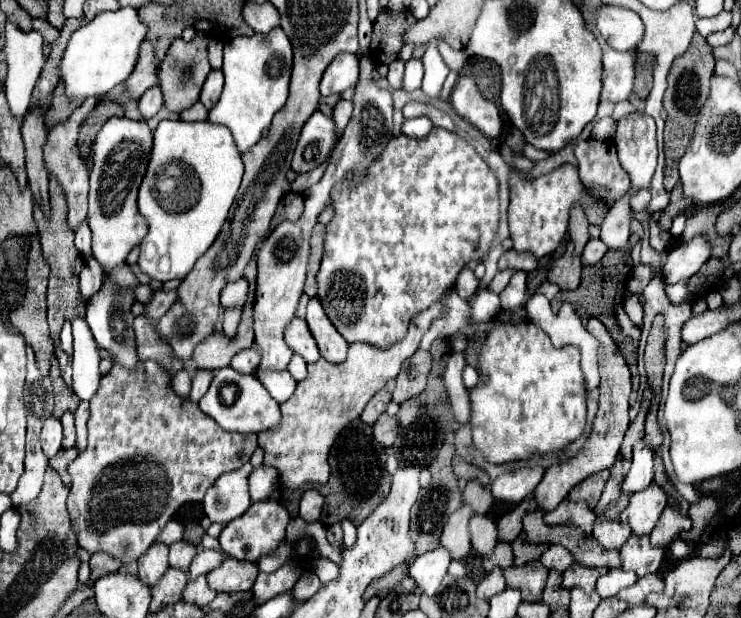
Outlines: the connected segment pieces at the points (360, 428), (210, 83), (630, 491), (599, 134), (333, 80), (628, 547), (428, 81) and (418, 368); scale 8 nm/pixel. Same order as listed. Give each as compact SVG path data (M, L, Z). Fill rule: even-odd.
M356 419L350 423L336 439L336 443L330 449L328 455L330 463L330 481L326 483L326 495L324 495L324 507L320 523L330 527L334 523L340 523L342 519L350 519L354 525L360 525L362 519L374 511L376 503L380 503L388 491L392 477L386 473L386 449L380 447L372 437L372 427Z
M214 69L210 71L210 75L206 77L206 83L202 87L202 95L200 95L200 101L206 105L206 109L210 109L216 99L220 97L222 93L222 85L224 85L224 75L220 69Z
M644 441L636 443L630 473L626 475L626 479L622 483L624 495L634 495L638 491L644 491L652 483L652 475L654 475L652 461L654 461L654 455L652 455L650 447Z
M604 117L600 121L596 121L594 129L592 129L592 137L594 139L602 139L602 141L610 141L616 133L616 121L612 117Z
M354 53L336 55L334 61L324 71L320 81L320 93L326 95L340 95L348 87L358 81L358 57Z
M632 535L628 539L628 543L624 543L624 547L620 549L620 559L622 559L622 569L624 571L634 571L638 577L656 573L660 563L662 563L664 551L652 547L646 539L636 539L636 535Z
M432 39L428 41L428 47L424 51L422 57L424 63L424 81L422 81L422 91L430 97L430 99L440 99L440 91L444 85L444 79L448 75L448 65L442 61L440 53L438 53L438 41Z
M418 349L410 359L402 363L402 371L396 377L396 389L392 393L394 403L402 403L406 399L416 397L426 387L426 377L430 373L432 357L430 351Z

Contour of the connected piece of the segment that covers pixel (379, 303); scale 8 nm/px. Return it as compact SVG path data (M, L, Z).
M434 127L432 133L424 139L412 139L412 137L400 135L388 141L380 159L376 159L368 167L368 179L352 189L348 189L344 183L336 185L332 189L332 201L334 201L336 217L326 225L324 259L318 273L318 297L322 301L326 315L330 317L330 321L336 325L336 329L348 343L360 341L360 343L372 343L376 347L390 347L392 343L400 341L406 335L412 315L428 309L436 299L440 299L440 295L454 285L460 269L466 263L470 263L472 259L482 259L498 229L498 181L494 173L488 169L484 159L476 153L476 149L466 139L462 139L458 133L450 133L440 127Z

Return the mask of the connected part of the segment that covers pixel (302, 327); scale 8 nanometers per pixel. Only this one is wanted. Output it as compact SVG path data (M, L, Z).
M300 317L292 319L292 323L286 327L284 339L286 339L286 345L296 355L300 355L306 363L316 363L320 359L316 341L314 341L314 337L312 337L312 333L310 333L310 329L308 329L304 319L300 319Z

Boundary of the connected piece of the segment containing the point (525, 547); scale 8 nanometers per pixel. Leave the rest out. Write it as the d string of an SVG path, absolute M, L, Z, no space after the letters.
M520 535L516 541L512 541L514 565L518 565L518 567L522 567L524 563L530 563L530 561L538 561L540 555L544 553L544 549L548 549L548 545L530 545L522 537L524 535Z

